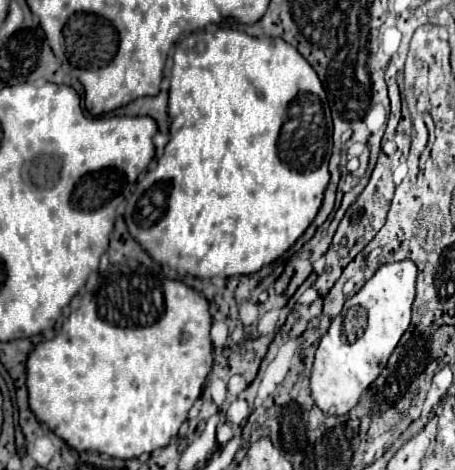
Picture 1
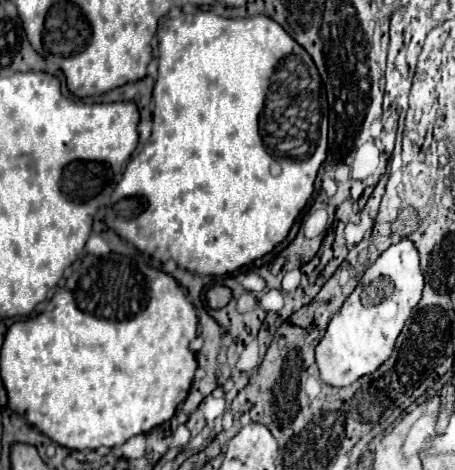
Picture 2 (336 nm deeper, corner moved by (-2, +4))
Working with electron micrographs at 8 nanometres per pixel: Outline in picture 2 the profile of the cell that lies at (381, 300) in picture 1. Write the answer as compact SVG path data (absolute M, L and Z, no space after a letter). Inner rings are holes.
M402 239L396 245L390 245L362 275L358 287L350 293L350 297L344 301L342 309L330 319L326 335L316 345L316 363L320 369L320 377L334 387L348 387L352 381L360 379L362 375L368 375L376 371L392 353L394 341L400 335L406 319L410 317L412 309L418 305L420 295L424 287L424 277L418 263L418 249L410 239Z

